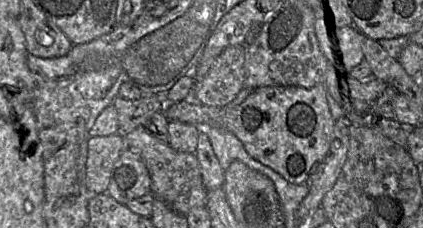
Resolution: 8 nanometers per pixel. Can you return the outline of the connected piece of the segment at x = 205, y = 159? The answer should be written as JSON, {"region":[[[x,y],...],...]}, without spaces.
{"region":[[[205,133],[199,134],[195,155],[199,161],[203,184],[206,190],[210,192],[223,188],[224,170],[221,168]]]}

